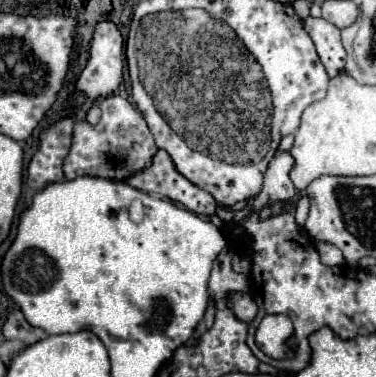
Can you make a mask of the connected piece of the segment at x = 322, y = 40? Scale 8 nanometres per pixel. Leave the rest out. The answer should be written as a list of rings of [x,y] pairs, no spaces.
[[[305,18],[305,30],[307,34],[311,36],[315,48],[317,48],[317,54],[327,70],[327,74],[333,78],[337,74],[343,72],[345,68],[345,58],[347,58],[347,52],[341,44],[341,36],[339,36],[339,28],[325,22],[323,18]]]

